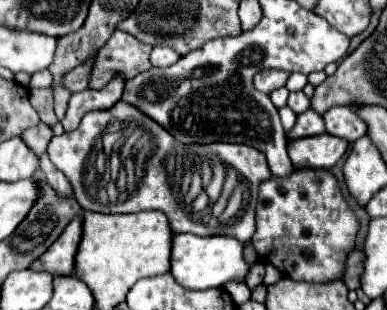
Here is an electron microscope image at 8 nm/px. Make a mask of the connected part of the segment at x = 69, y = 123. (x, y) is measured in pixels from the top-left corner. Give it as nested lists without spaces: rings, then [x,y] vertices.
[[[113,77],[111,83],[101,91],[85,89],[85,91],[73,93],[73,97],[69,101],[67,115],[61,121],[65,131],[77,129],[81,117],[89,111],[107,111],[107,109],[111,109],[121,99],[123,87],[125,87],[125,77]]]

